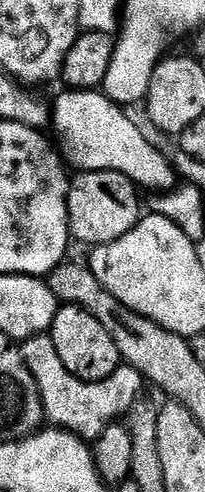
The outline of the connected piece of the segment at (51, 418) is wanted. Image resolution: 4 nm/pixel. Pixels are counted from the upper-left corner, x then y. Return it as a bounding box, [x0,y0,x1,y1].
[21,336,144,443]

